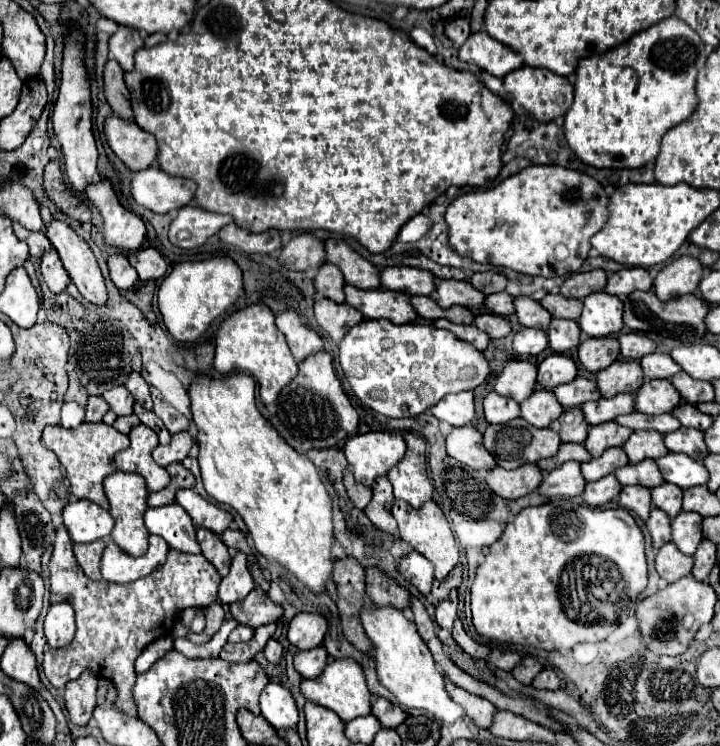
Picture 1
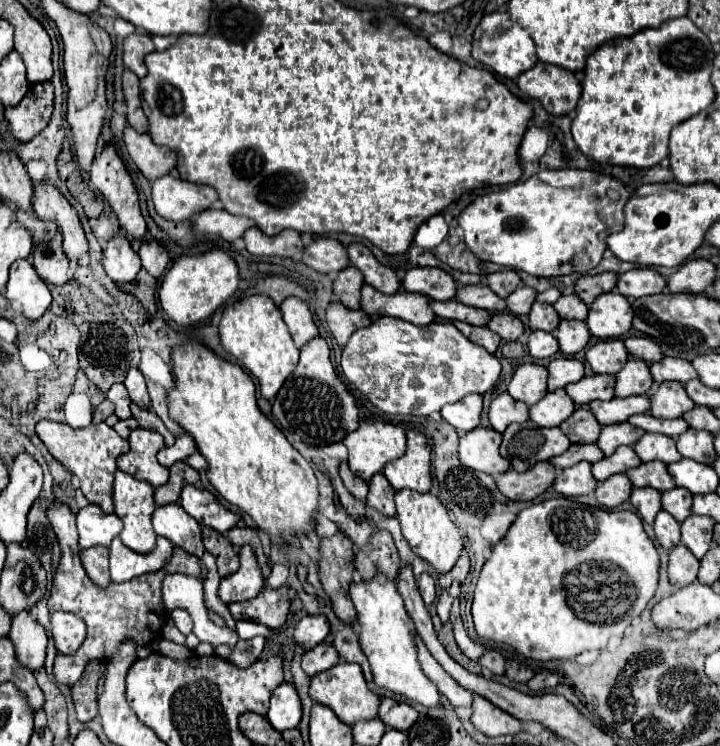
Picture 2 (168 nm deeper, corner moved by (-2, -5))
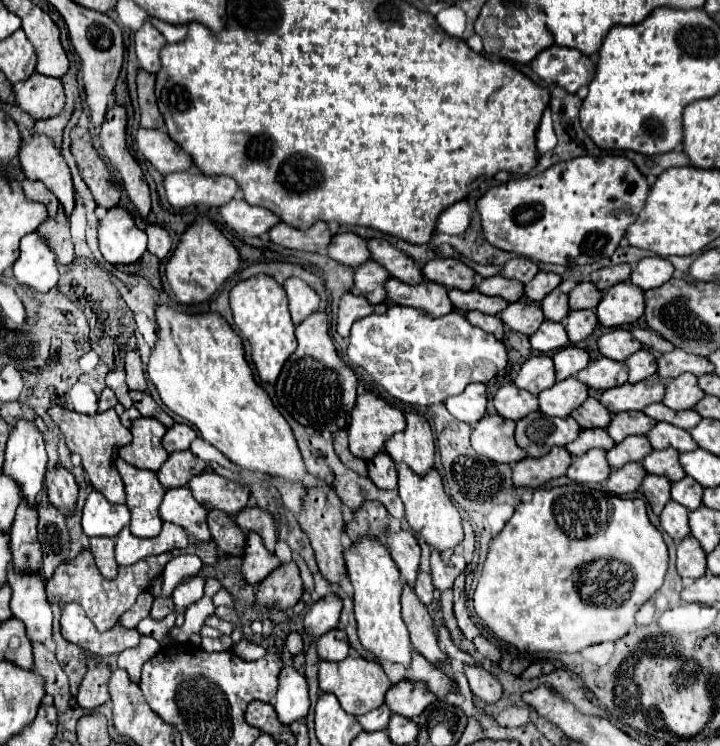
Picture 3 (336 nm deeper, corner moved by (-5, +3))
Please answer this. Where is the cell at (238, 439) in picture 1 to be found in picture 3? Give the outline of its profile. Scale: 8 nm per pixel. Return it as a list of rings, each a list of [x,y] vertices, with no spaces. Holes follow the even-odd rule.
[[[168,306],[156,308],[158,344],[148,362],[148,376],[162,402],[190,422],[206,442],[236,466],[302,482],[308,474],[296,438],[270,396],[256,384],[244,358],[240,336],[220,314],[182,314]]]

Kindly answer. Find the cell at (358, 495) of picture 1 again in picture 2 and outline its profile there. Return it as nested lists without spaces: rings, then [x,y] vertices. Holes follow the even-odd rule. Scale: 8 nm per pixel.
[[[341,462],[341,466],[339,466],[339,476],[341,476],[343,484],[347,486],[347,490],[349,490],[355,498],[365,500],[365,496],[367,496],[367,482],[365,482],[365,480],[359,480],[359,476],[355,476],[355,474],[349,470],[347,462]]]

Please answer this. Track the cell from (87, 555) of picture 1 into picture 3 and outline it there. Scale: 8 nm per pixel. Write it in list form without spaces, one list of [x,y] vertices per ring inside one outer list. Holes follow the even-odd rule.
[[[90,538],[90,552],[96,560],[100,574],[112,580],[118,572],[118,564],[114,560],[114,540],[112,538]]]

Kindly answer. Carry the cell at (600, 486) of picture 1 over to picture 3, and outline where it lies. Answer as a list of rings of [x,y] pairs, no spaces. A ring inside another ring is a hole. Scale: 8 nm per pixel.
[[[630,462],[618,470],[612,470],[606,480],[606,486],[614,496],[624,496],[638,490],[644,476],[646,476],[646,470],[638,462]]]

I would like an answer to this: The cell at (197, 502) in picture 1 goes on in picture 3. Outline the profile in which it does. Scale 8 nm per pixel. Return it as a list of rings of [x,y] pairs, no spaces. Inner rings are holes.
[[[204,472],[200,476],[194,476],[188,488],[206,510],[222,510],[230,516],[236,516],[240,510],[244,510],[250,496],[248,488],[228,482],[226,478],[214,472]]]

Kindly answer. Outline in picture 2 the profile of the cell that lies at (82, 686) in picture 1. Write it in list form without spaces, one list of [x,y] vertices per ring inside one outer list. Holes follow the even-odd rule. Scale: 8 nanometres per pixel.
[[[89,662],[83,676],[71,688],[79,722],[89,722],[97,716],[97,682],[103,674],[103,662]]]

